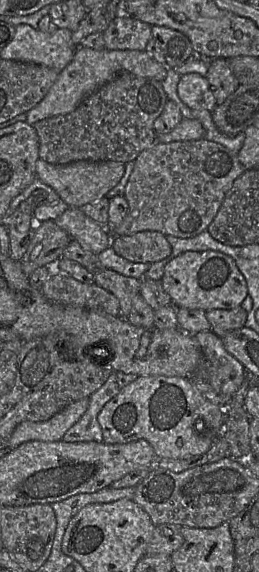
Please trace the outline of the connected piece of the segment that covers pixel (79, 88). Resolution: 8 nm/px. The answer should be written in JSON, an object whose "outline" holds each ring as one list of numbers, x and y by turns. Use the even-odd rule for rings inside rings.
{"outline":[[79,46,71,62,58,73,57,79,48,93,26,113,25,122,29,125,34,125,43,119,72,112,87,96,120,73,131,73,137,77,163,82,167,75,167,69,150,57,146,51,110,51,107,49,96,51]]}

